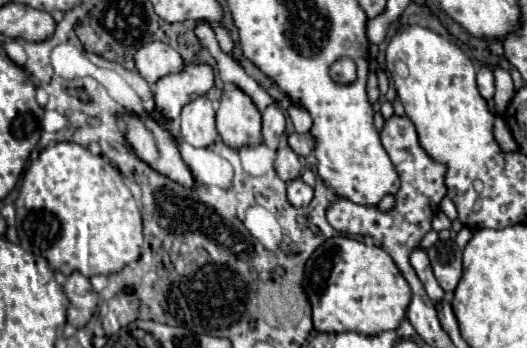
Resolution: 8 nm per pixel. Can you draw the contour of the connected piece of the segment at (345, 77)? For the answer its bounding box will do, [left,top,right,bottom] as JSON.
[329,58,357,84]

